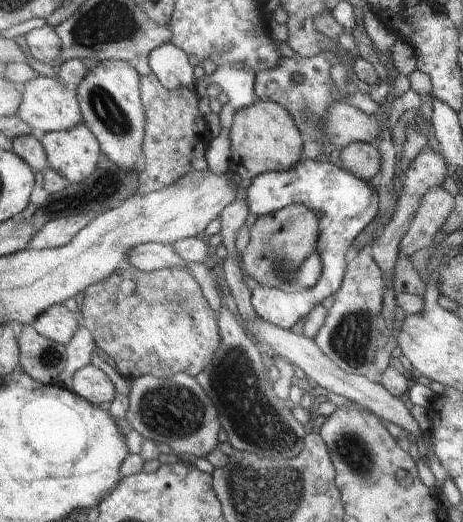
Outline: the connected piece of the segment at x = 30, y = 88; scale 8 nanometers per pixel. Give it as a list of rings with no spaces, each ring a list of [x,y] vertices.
[[[38,74],[21,87],[21,101],[17,115],[33,130],[34,133],[67,131],[82,122],[82,111],[75,88],[69,88],[54,76]]]

